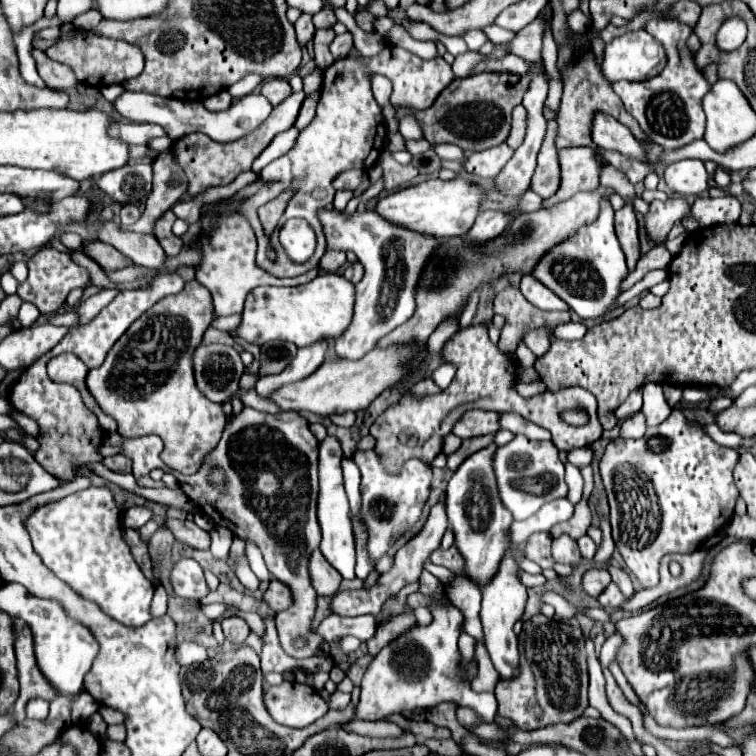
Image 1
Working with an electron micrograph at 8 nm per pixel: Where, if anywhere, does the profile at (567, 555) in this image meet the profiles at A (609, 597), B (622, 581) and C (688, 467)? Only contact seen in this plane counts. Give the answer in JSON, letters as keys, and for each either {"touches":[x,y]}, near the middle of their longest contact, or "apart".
{"A":"apart","B":"apart","C":"apart"}

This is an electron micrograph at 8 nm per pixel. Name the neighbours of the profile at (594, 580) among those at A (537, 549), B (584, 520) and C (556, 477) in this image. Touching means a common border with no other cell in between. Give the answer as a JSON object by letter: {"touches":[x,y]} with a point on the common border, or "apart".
{"A":"apart","B":"apart","C":"apart"}

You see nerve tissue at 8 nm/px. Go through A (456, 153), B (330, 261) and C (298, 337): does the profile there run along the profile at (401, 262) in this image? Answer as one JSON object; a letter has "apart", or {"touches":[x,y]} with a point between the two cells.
{"A":"apart","B":{"touches":[336,250]},"C":{"touches":[352,314]}}

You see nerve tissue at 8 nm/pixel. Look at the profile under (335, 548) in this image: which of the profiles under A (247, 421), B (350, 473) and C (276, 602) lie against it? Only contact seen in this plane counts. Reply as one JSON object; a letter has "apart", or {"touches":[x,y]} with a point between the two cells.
{"A":{"touches":[317,496]},"B":{"touches":[344,486]},"C":"apart"}

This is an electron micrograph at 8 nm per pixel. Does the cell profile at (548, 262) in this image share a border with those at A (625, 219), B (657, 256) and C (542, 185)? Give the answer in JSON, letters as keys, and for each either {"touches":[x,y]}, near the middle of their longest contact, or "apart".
{"A":{"touches":[619,243]},"B":{"touches":[621,282]},"C":"apart"}

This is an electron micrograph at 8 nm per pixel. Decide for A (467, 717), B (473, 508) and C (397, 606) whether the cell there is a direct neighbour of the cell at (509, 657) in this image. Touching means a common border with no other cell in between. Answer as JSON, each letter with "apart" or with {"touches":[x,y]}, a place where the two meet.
{"A":"apart","B":{"touches":[498,566]},"C":"apart"}

